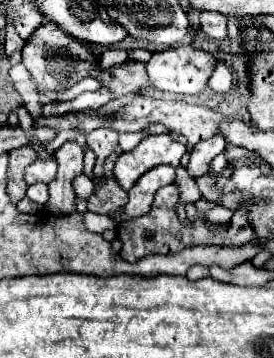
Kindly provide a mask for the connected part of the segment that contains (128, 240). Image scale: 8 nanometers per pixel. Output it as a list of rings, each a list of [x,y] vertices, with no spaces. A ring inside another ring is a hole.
[[[175,184],[163,186],[163,188],[157,190],[149,214],[141,216],[141,218],[135,218],[135,220],[129,220],[129,222],[121,222],[117,226],[117,230],[119,230],[117,236],[123,242],[123,248],[121,248],[119,256],[133,264],[133,262],[137,262],[139,258],[143,258],[147,254],[179,252],[185,246],[197,246],[197,244],[201,244],[201,246],[241,246],[243,242],[253,240],[253,230],[251,230],[251,226],[247,222],[247,208],[239,208],[233,214],[233,220],[231,220],[227,232],[209,232],[209,228],[203,224],[203,218],[199,216],[197,208],[193,204],[185,206],[187,218],[193,222],[193,226],[181,224],[179,218],[177,218],[177,212],[175,212],[177,202],[179,202],[179,192],[175,188]]]

